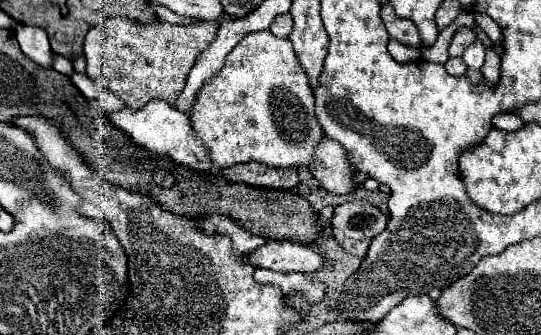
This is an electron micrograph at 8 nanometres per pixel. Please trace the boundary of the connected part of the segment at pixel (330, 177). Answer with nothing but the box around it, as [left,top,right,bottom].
[308,137,356,195]

